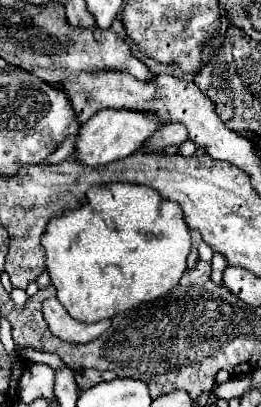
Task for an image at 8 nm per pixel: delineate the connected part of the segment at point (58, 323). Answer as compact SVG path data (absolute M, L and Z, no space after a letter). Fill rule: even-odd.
M49 298L43 302L43 318L57 338L73 344L87 344L111 326L111 320L101 320L95 324L77 322L67 314L67 310L59 304L57 298Z

